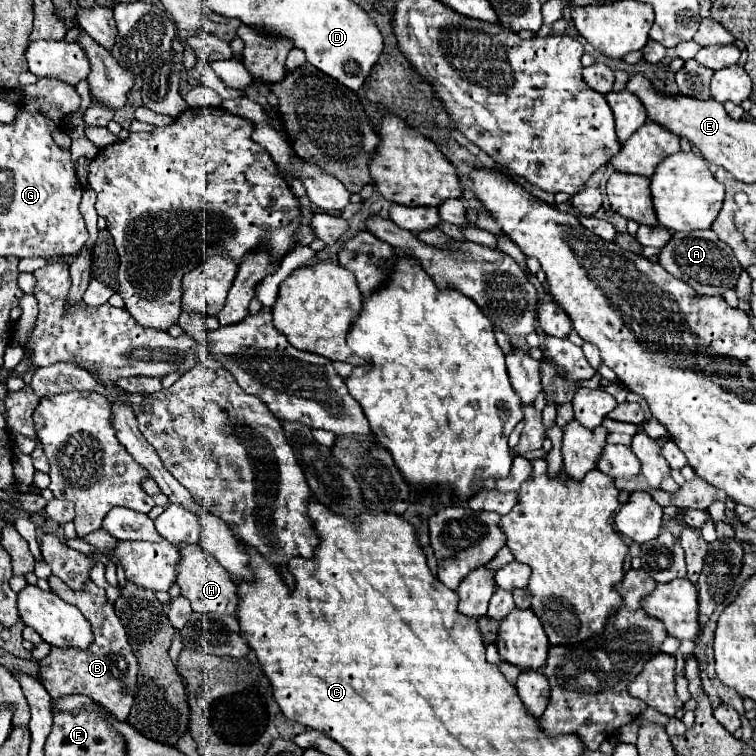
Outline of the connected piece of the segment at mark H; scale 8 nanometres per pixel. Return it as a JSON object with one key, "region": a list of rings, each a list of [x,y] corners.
{"region":[[[182,543],[178,545],[180,561],[178,561],[178,579],[176,583],[182,589],[182,595],[192,603],[192,609],[198,613],[224,613],[224,615],[234,615],[238,607],[238,597],[236,597],[236,583],[232,577],[222,569],[222,565],[206,551],[202,551],[200,543],[190,545]]]}

